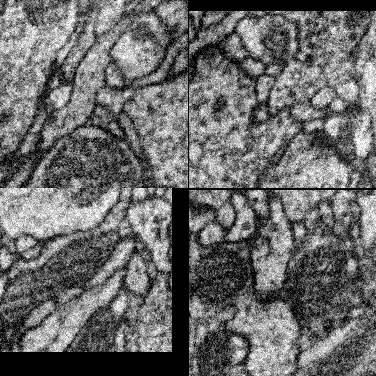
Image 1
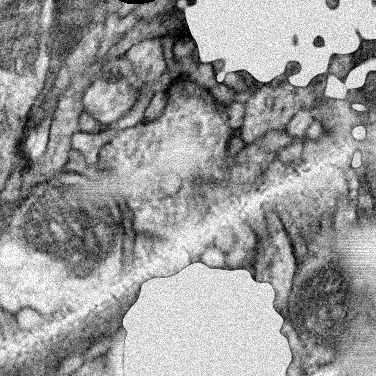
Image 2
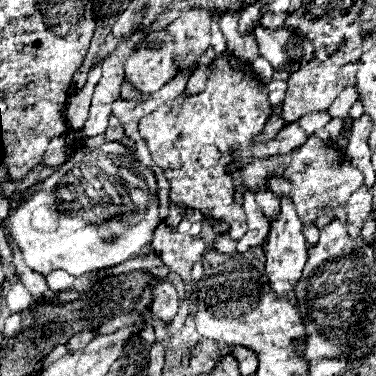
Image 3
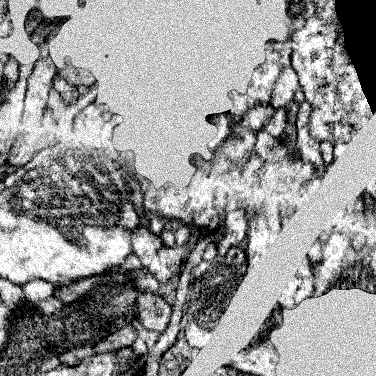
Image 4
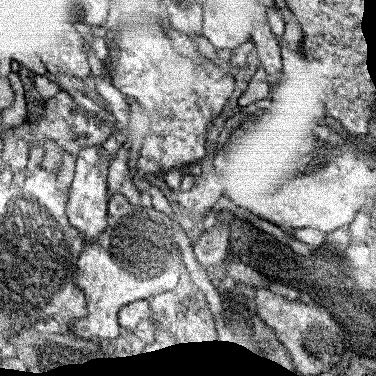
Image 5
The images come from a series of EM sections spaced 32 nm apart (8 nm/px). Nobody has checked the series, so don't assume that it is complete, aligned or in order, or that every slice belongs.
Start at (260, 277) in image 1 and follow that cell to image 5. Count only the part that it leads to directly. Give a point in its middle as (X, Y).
(86, 212)

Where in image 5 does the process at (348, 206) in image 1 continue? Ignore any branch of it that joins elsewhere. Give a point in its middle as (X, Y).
(16, 153)

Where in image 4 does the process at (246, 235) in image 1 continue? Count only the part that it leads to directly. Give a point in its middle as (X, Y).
(236, 228)

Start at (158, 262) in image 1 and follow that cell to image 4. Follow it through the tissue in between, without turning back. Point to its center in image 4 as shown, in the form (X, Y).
(162, 263)

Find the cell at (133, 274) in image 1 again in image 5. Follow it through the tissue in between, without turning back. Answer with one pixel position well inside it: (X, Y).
(213, 245)

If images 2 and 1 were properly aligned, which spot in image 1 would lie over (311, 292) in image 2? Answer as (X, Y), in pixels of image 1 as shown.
(306, 269)

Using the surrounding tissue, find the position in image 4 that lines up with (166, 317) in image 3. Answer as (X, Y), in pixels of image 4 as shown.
(159, 333)

